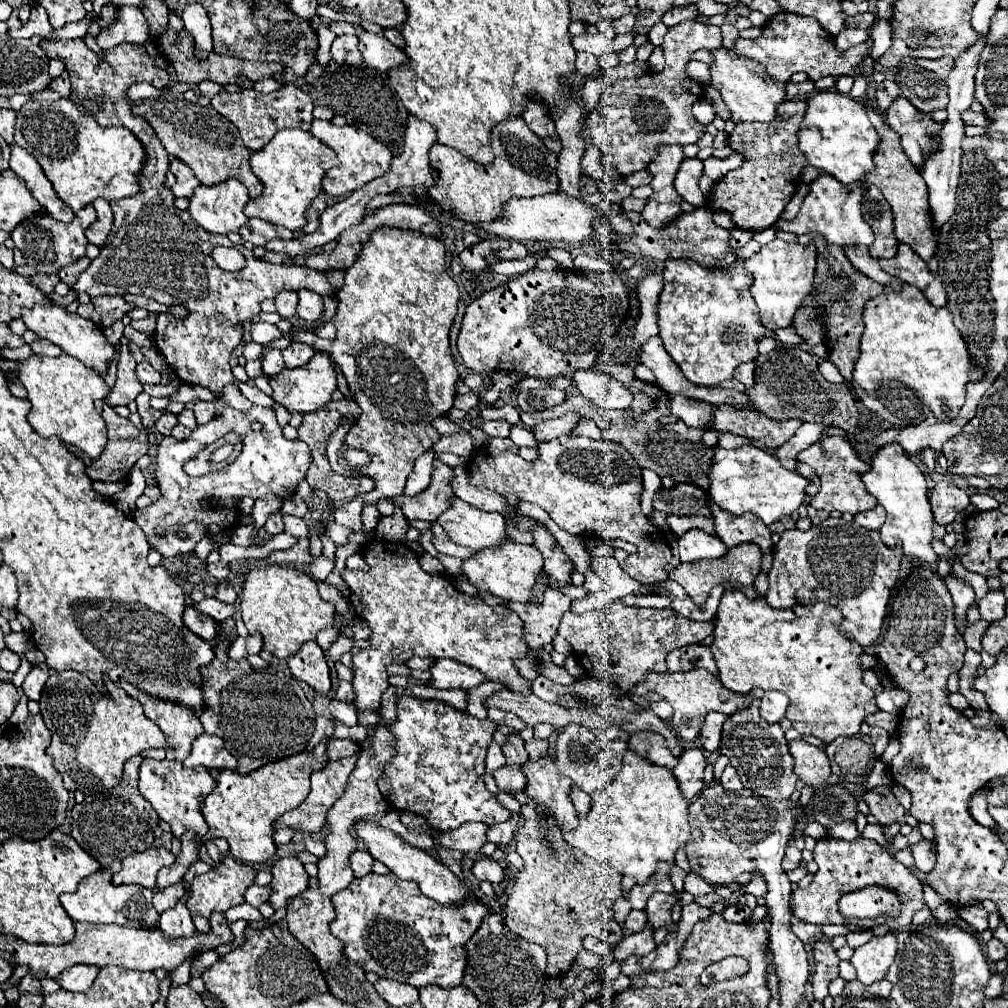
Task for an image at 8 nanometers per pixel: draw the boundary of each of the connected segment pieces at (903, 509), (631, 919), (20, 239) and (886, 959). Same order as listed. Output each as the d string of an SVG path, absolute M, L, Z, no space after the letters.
M888 444L878 448L878 452L870 458L870 472L862 474L862 482L866 484L866 490L874 494L878 504L886 508L886 522L880 528L882 540L888 546L894 546L896 540L902 542L904 554L910 558L910 562L936 566L938 556L932 550L932 524L934 516L928 502L928 482L926 476L918 470L918 466L906 456L900 444Z
M632 910L626 920L624 920L624 928L628 928L630 932L638 932L644 924L646 924L646 912L644 910Z
M84 206L70 224L62 224L58 220L54 220L52 216L44 214L44 216L34 216L26 222L22 222L14 232L12 232L12 240L16 244L16 248L22 252L22 256L26 258L28 266L34 266L38 272L42 274L58 274L60 268L68 266L70 262L76 262L78 258L82 258L86 254L86 228L96 220L94 208L92 206Z
M888 932L886 936L874 936L868 944L856 948L850 962L858 972L858 980L862 984L884 980L888 968L896 958L896 948L898 942L892 932Z

